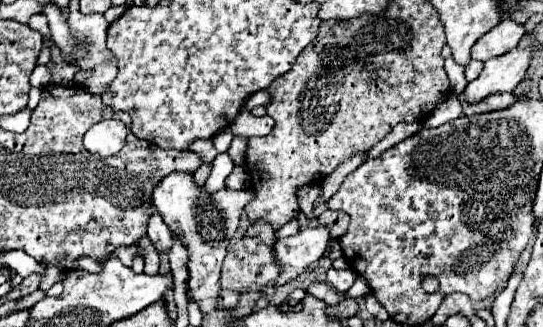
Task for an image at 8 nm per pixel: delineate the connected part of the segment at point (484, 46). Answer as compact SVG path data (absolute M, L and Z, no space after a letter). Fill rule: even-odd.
M505 18L493 30L489 30L489 34L483 34L473 44L471 56L475 60L487 62L489 58L495 58L495 56L501 56L501 54L513 50L523 34L525 34L523 24L517 24L517 22L509 20L509 18Z

